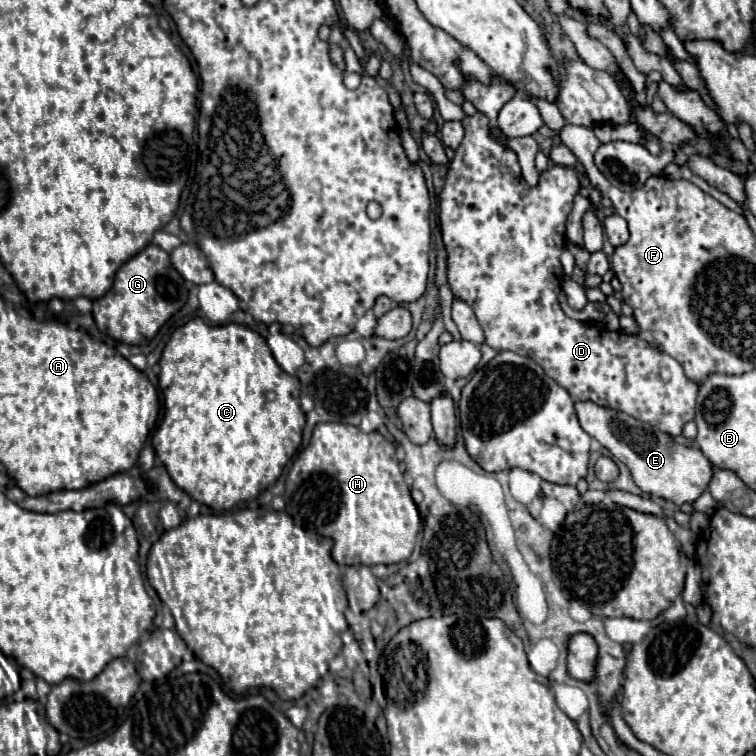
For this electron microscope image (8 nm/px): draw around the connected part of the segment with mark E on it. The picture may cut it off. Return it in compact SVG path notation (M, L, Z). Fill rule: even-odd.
M590 400L576 402L574 410L578 414L580 426L630 468L632 478L642 488L642 492L682 506L684 502L694 502L708 488L712 466L698 448L682 446L666 432L660 432L656 426L644 424L624 412L592 404Z

